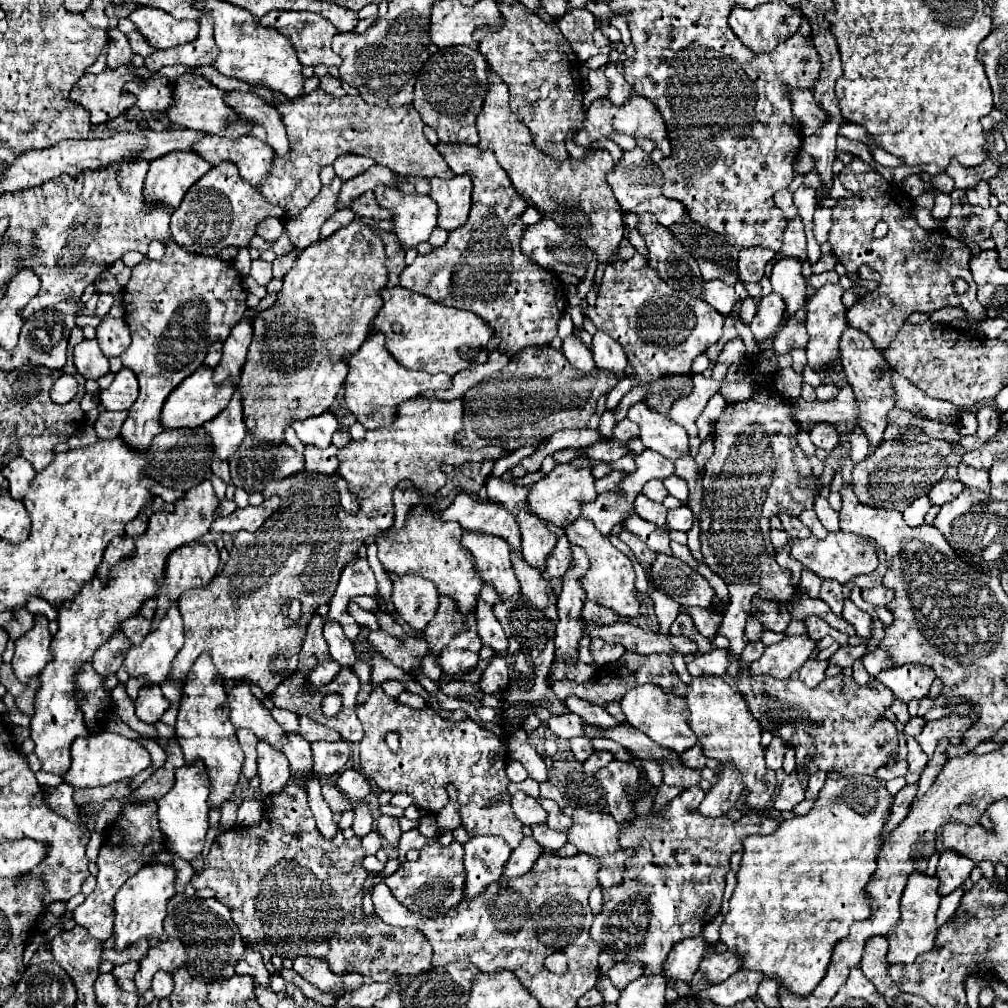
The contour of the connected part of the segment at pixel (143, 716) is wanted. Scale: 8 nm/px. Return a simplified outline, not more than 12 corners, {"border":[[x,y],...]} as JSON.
{"border":[[159,687],[141,689],[135,715],[157,723],[169,701]]}

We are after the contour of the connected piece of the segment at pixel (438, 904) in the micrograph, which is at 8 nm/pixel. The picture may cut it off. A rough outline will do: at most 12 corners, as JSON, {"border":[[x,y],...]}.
{"border":[[429,843],[385,879],[423,917],[463,899],[463,845]]}

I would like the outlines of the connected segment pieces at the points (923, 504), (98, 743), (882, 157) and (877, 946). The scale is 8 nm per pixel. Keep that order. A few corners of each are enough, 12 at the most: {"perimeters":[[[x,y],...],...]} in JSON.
{"perimeters":[[[919,497],[903,511],[909,525],[921,525],[929,511],[929,497]],[[117,733],[77,737],[63,781],[97,787],[133,779],[149,751]],[[869,147],[875,160],[886,167],[903,161],[879,147]],[[871,937],[861,971],[879,993],[893,989],[887,973],[887,939]]]}

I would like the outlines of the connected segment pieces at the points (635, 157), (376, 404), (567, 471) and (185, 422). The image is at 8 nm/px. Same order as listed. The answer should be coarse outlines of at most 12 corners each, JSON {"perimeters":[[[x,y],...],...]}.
{"perimeters":[[[623,153],[607,175],[623,213],[671,227],[685,213],[661,193],[651,155]],[[371,331],[349,355],[345,403],[365,429],[447,373],[409,371]],[[555,465],[531,485],[529,511],[559,527],[595,501],[591,467]],[[213,369],[187,377],[161,413],[165,429],[201,427],[231,401]]]}

